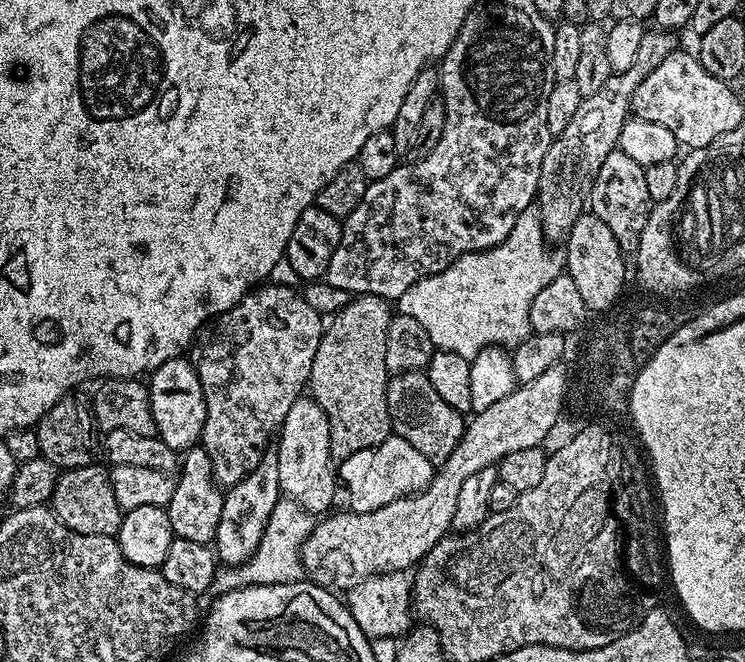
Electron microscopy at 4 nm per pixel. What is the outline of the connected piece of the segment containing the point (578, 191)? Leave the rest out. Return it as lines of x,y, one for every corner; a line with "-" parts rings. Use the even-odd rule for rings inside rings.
660,30
655,34
657,36
644,35
638,46
638,54
634,54
634,62
628,70
610,75
593,95
581,99
578,111
566,125
566,130
553,136
548,145
540,171
538,215
549,241
563,241
576,219
585,215
598,170
602,170
602,162
606,162
609,154
617,151
622,126
630,119
634,90
642,86
642,78
646,78
650,70
658,70
658,66
662,66
662,62
666,62
666,58
670,58
670,54
681,47
675,31

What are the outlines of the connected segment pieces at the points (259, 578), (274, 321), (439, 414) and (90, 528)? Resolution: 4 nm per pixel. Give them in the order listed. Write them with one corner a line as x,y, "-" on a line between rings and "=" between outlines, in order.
282,498
274,506
274,514
270,514
270,522
266,522
266,530
262,534
262,542
258,550
245,564
225,567
217,571
214,585
217,593
229,592
235,588
244,588
248,584
289,584
295,580
305,579
304,563
300,561
300,549
304,547
306,538
314,527
313,513
307,512
293,500
=
272,283
257,287
230,310
215,317
207,329
208,336
199,337
200,349
194,355
198,382
202,382
202,394
206,398
206,422
199,443
210,458
216,483
221,486
231,486
246,478
269,451
268,443
271,440
273,443
274,434
279,433
286,414
290,414
290,406
301,399
300,391
303,388
305,391
311,381
314,354
318,354
318,342
326,327
320,312
299,291
=
424,370
418,372
397,372
389,379
388,413
392,419
392,432
397,436
406,438
406,442
410,442
410,446
414,446
414,450
418,450
418,454
422,454
422,458
429,460
433,466
444,464
446,458
450,458
450,454
454,454
454,446
458,446
466,423
462,413
454,410
454,406
450,406
438,395
438,390
434,390
428,373
=
98,462
61,471
55,482
50,507
56,517
68,528
78,534
94,537
117,537
120,532
124,510
113,496
111,475
107,467

